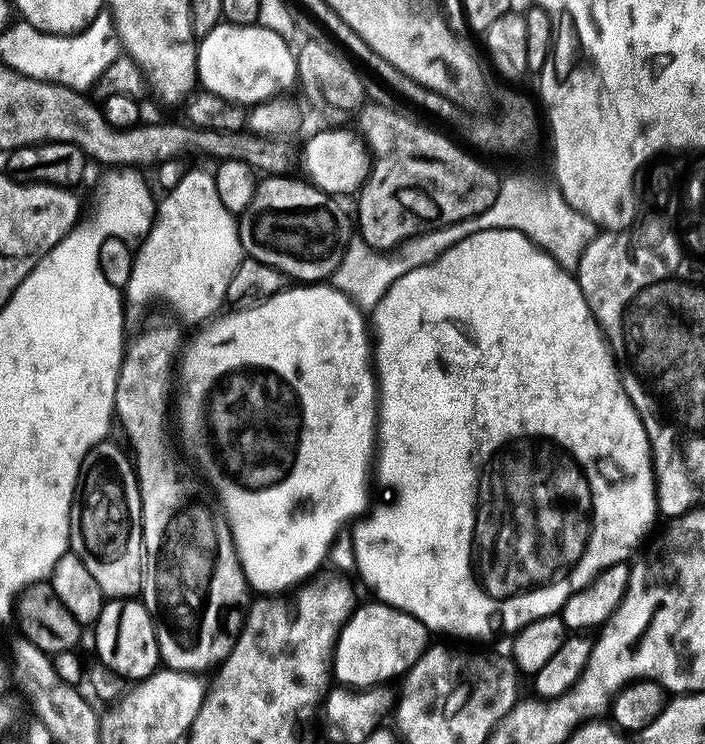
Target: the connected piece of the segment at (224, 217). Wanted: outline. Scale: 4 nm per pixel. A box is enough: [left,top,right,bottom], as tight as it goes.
[126,171,246,322]

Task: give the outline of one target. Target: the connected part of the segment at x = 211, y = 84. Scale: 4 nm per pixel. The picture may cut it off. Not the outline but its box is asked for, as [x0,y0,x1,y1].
[196,22,296,106]

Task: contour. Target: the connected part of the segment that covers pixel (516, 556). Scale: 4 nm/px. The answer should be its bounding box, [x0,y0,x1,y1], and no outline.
[351,229,658,640]

